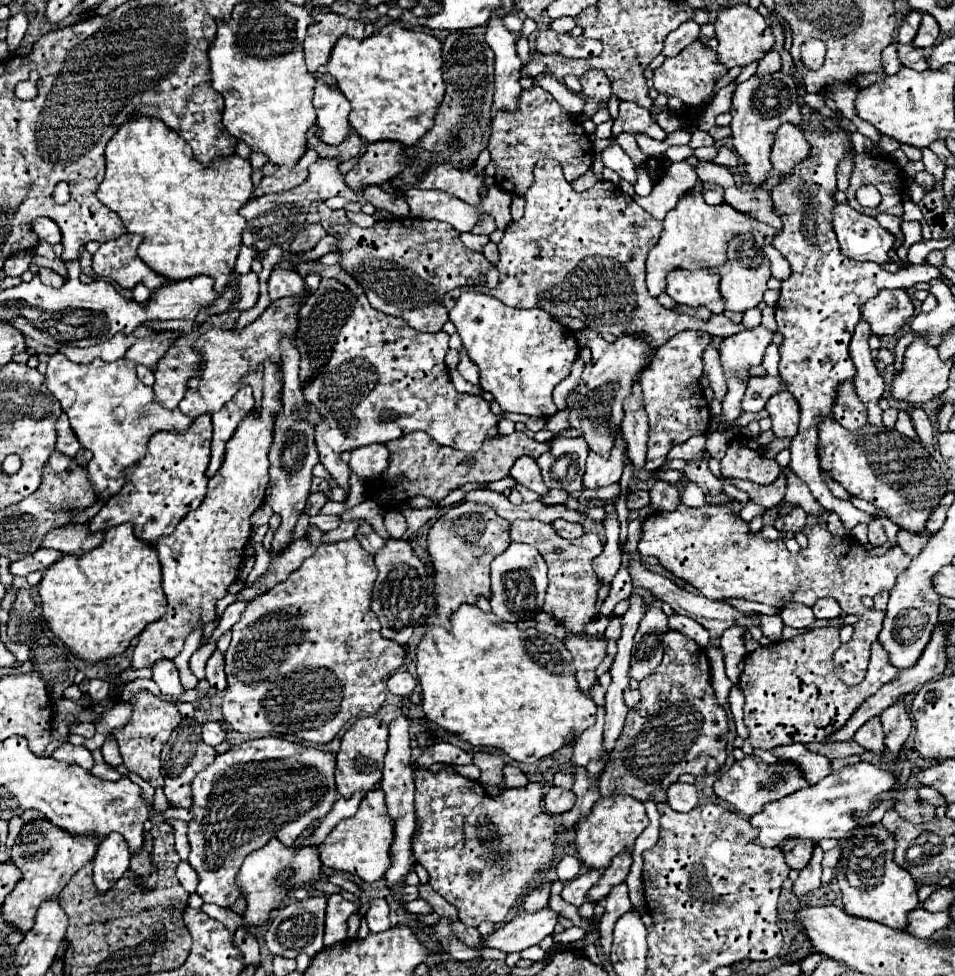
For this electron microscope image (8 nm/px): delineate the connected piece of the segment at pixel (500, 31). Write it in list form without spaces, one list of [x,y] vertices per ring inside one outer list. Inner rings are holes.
[[[492,18],[488,22],[486,42],[496,54],[496,74],[494,74],[494,110],[516,112],[520,102],[520,68],[522,62],[516,54],[516,36],[510,34],[502,18]]]

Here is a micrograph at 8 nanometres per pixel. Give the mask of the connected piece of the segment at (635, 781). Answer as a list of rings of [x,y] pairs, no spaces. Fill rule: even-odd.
[[[676,630],[664,632],[664,660],[658,670],[640,682],[642,700],[636,710],[630,710],[626,716],[624,730],[616,740],[612,758],[600,776],[600,794],[628,794],[636,800],[654,800],[666,802],[666,786],[676,782],[680,774],[704,776],[716,772],[726,760],[726,736],[728,736],[728,718],[724,708],[718,704],[714,688],[710,684],[710,662],[706,650],[700,648],[692,638]],[[660,694],[668,694],[668,700],[660,700]]]

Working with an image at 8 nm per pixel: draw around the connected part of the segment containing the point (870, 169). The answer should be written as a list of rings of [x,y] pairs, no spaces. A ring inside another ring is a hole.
[[[864,152],[864,154],[854,154],[854,170],[850,176],[850,186],[846,190],[848,196],[848,204],[866,214],[866,216],[876,216],[878,212],[890,212],[894,216],[902,216],[902,200],[898,194],[902,194],[904,190],[904,172],[902,168],[898,168],[892,160],[888,160],[890,156],[880,156],[880,154],[872,154],[872,152]],[[872,184],[878,188],[878,192],[882,194],[882,202],[876,208],[864,208],[858,204],[856,200],[856,190]]]

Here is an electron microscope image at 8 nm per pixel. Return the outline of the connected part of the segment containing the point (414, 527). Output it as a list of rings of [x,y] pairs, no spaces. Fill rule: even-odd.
[[[409,508],[405,509],[402,514],[407,514],[407,530],[402,536],[402,540],[409,540],[411,535],[424,526],[439,511],[439,508]],[[418,510],[418,511],[415,511]]]

